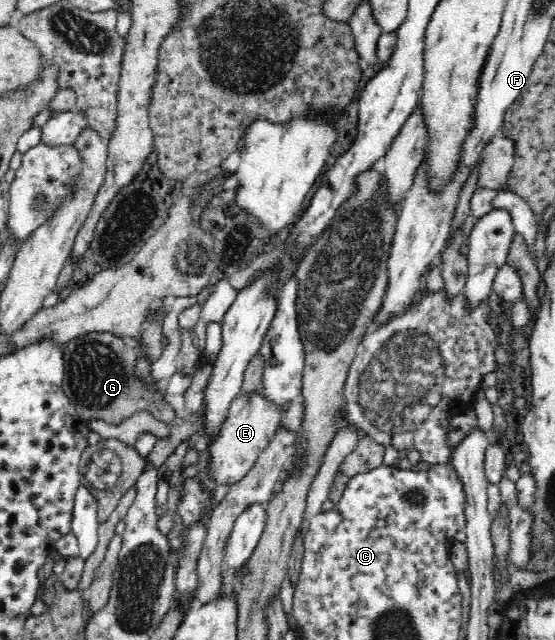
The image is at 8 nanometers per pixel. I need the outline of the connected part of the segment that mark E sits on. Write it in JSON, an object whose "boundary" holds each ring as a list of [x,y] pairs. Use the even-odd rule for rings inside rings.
{"boundary":[[[263,381],[251,392],[242,392],[230,404],[227,422],[223,424],[219,436],[210,446],[210,475],[218,484],[233,484],[243,478],[257,460],[259,453],[270,443],[279,432],[284,421],[286,406],[281,406],[266,397]]]}

